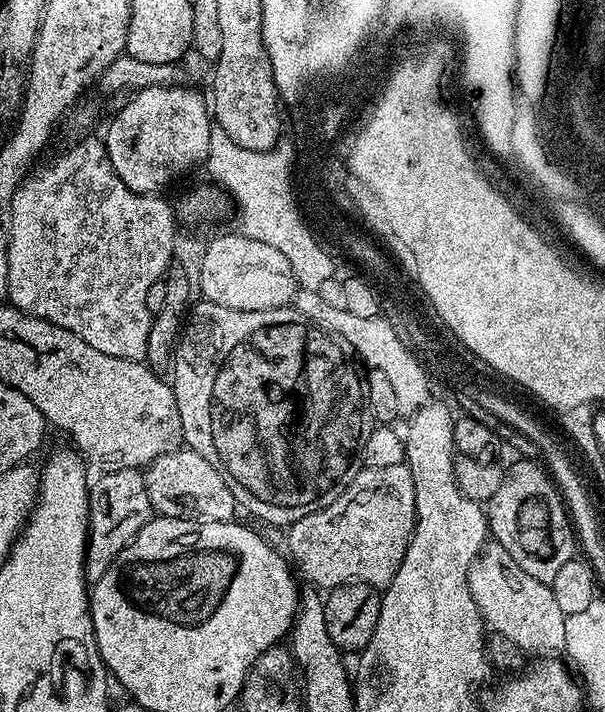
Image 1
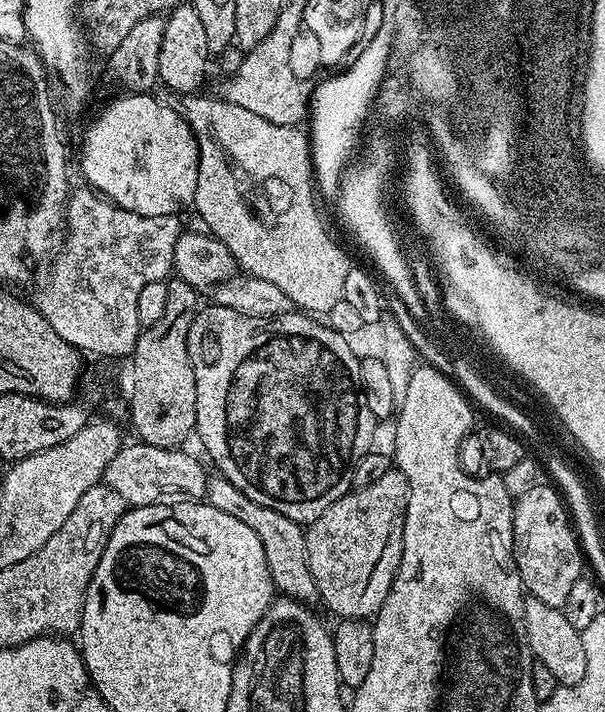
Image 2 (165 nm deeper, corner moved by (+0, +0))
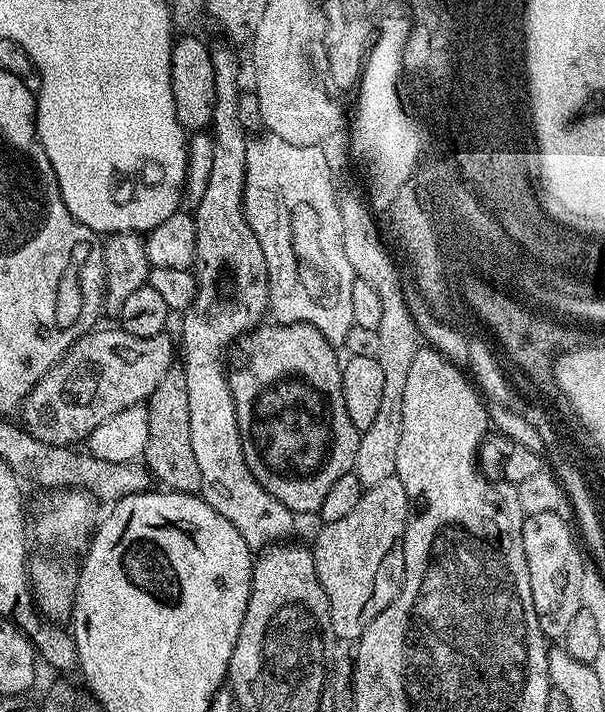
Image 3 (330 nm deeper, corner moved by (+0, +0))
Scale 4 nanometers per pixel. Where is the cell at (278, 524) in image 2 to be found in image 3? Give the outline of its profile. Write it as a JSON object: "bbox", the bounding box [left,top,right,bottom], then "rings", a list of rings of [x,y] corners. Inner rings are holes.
{"bbox":[178,48,297,550],"rings":[[[212,48],[214,62],[214,114],[210,125],[212,138],[212,165],[202,198],[195,201],[194,219],[196,222],[196,297],[188,311],[183,313],[184,325],[178,336],[178,352],[184,355],[182,367],[186,378],[186,398],[190,398],[190,446],[194,446],[194,462],[198,462],[200,471],[199,495],[222,518],[226,518],[246,538],[249,548],[263,550],[277,542],[284,542],[295,526],[297,517],[274,494],[270,494],[260,485],[258,478],[250,474],[246,458],[242,454],[242,438],[238,430],[238,418],[234,410],[234,398],[230,394],[226,357],[230,349],[254,328],[259,328],[269,311],[268,271],[266,258],[262,258],[262,246],[250,230],[244,213],[244,179],[246,178],[246,150],[250,139],[244,133],[244,120],[240,117],[240,60],[228,48]]]}

